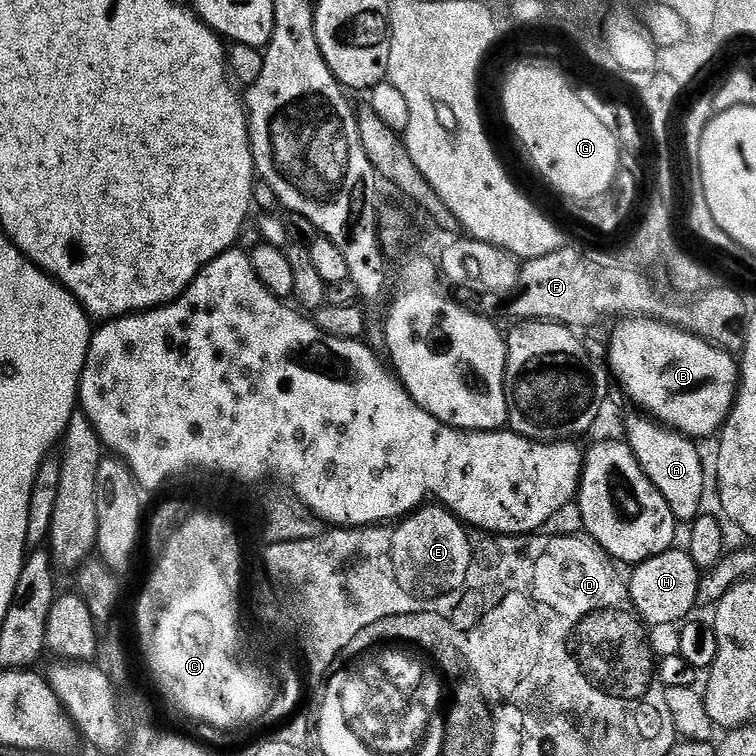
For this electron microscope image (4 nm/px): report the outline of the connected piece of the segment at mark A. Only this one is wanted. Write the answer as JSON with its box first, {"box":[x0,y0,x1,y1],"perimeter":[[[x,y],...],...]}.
{"box":[626,414,704,522],"perimeter":[[[636,414],[628,420],[628,436],[626,442],[632,453],[638,458],[642,470],[654,482],[654,486],[666,498],[672,507],[677,521],[691,522],[701,515],[704,504],[704,460],[689,437],[683,432],[675,431],[655,420],[647,414]]]}

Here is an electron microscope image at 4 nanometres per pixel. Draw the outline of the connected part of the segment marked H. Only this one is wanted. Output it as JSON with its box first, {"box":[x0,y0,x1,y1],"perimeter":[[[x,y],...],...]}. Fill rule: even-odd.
{"box":[628,550,702,626],"perimeter":[[[687,550],[663,552],[635,565],[631,572],[628,589],[640,619],[645,625],[653,626],[660,623],[679,625],[691,617],[688,615],[691,614],[692,608],[697,607],[696,599],[702,569],[697,566]]]}

